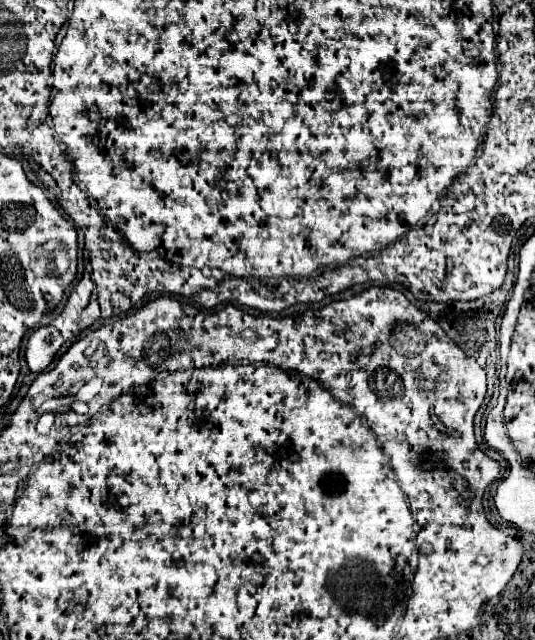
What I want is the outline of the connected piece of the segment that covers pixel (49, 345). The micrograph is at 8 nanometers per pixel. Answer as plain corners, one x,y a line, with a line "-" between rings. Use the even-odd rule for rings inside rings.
56,324
38,328
30,338
26,346
26,362
32,372
44,372
48,364
54,360
58,348
56,348

